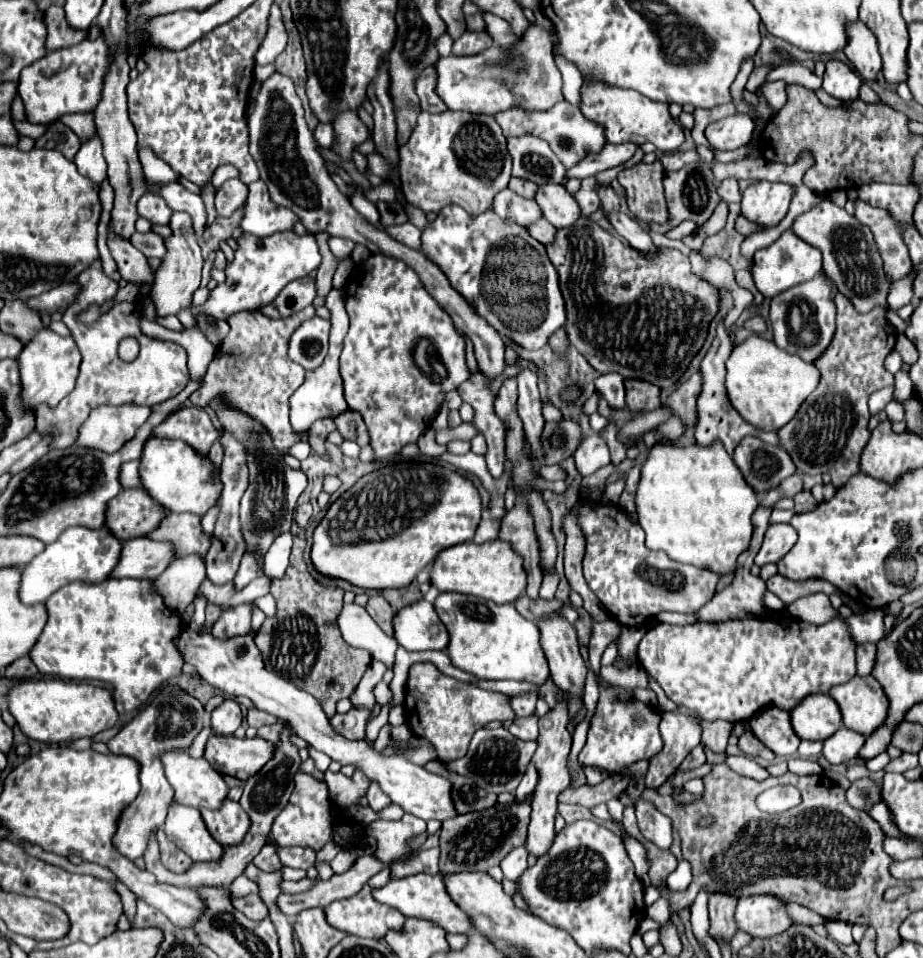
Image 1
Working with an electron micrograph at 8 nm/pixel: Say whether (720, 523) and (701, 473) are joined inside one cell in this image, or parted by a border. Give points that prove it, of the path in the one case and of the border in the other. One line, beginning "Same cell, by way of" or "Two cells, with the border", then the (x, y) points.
Same cell, by way of (713, 507)

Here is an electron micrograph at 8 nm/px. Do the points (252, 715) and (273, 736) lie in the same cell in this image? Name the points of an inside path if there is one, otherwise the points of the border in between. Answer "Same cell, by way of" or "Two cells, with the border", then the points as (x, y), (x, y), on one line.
Two cells, with the border (258, 729), (263, 726), (273, 725), (280, 721)

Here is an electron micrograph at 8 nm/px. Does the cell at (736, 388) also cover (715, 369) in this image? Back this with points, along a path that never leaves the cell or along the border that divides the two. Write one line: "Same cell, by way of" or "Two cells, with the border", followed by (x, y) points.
Two cells, with the border (734, 346), (731, 356), (726, 362), (725, 385), (729, 401), (747, 423), (758, 427), (758, 430), (776, 432)

